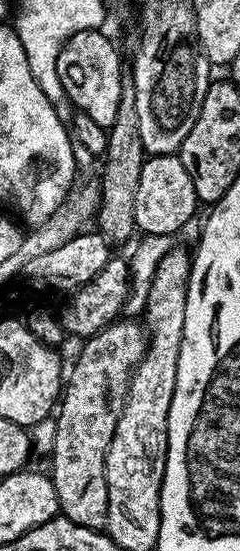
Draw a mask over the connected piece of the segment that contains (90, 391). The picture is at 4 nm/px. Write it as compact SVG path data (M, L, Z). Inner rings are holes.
M119 319L114 324L109 325L106 329L101 329L94 337L85 338L82 350L78 353L78 358L74 361L74 366L69 366L68 376L64 381L64 392L60 397L60 404L56 409L56 418L58 422L54 425L54 473L52 472L52 480L56 487L56 499L58 500L58 508L61 516L68 518L72 523L76 523L80 527L88 527L89 529L105 530L106 520L108 519L108 483L106 482L106 452L112 443L112 435L116 431L116 423L120 419L120 411L126 402L126 392L130 386L130 375L132 370L142 362L142 356L146 354L146 343L148 334L141 324L134 319Z

